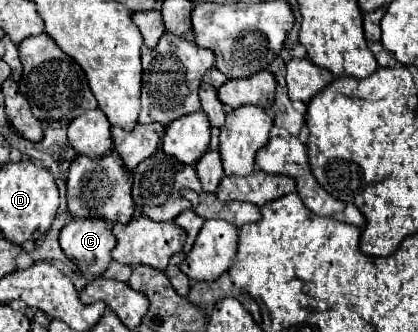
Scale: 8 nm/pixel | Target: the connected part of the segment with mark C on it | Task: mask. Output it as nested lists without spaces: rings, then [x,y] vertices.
[[[73,219],[61,229],[59,237],[63,253],[79,265],[89,281],[107,271],[115,243],[115,235],[103,219]]]

